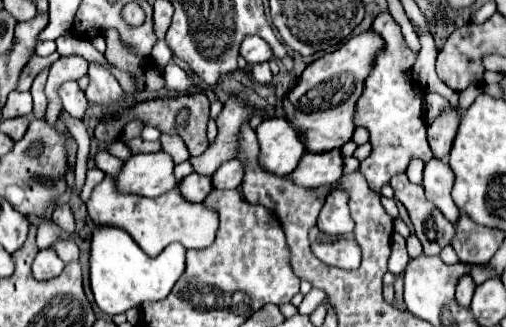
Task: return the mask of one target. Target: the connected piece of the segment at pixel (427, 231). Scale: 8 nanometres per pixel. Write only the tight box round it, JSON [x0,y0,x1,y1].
[391,174,455,256]

